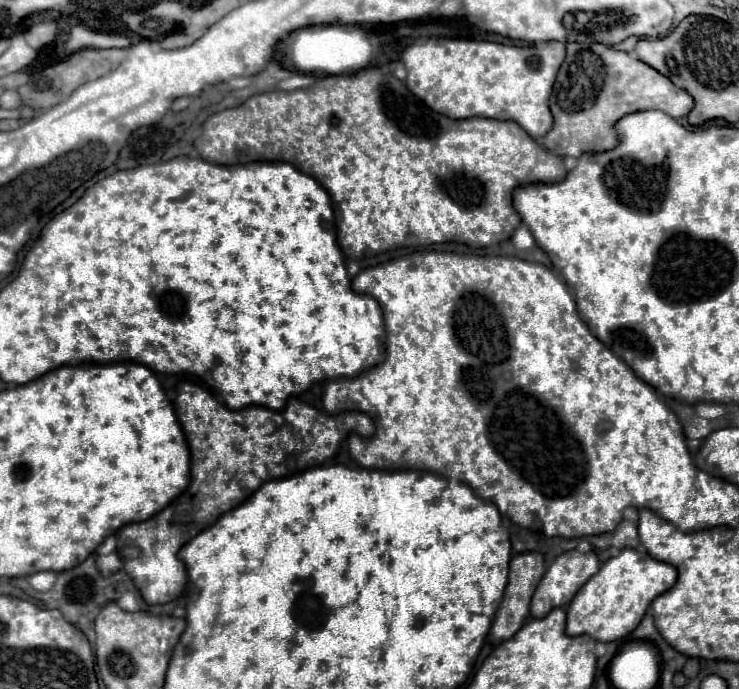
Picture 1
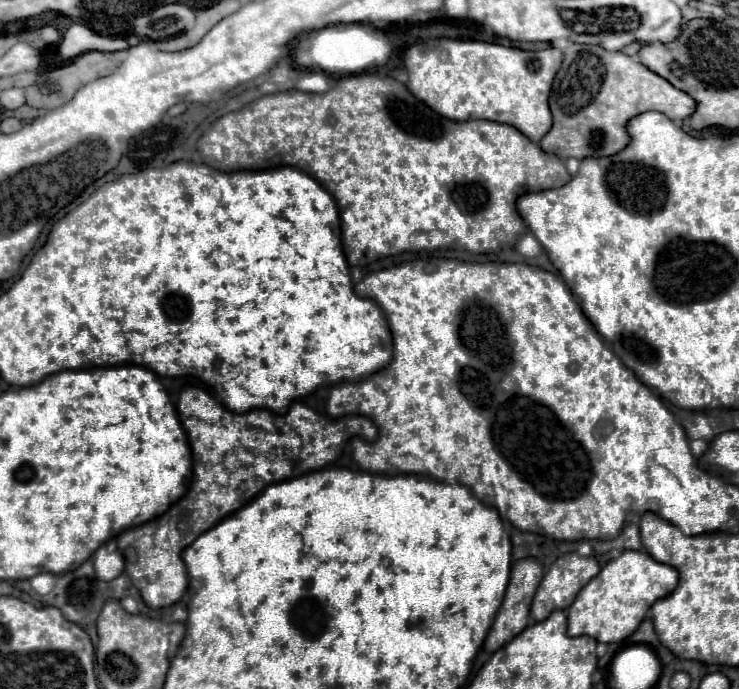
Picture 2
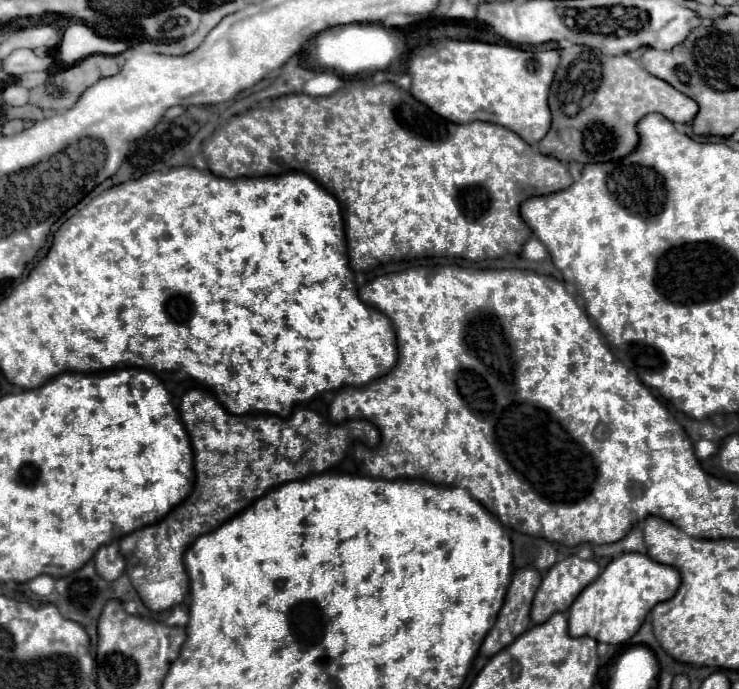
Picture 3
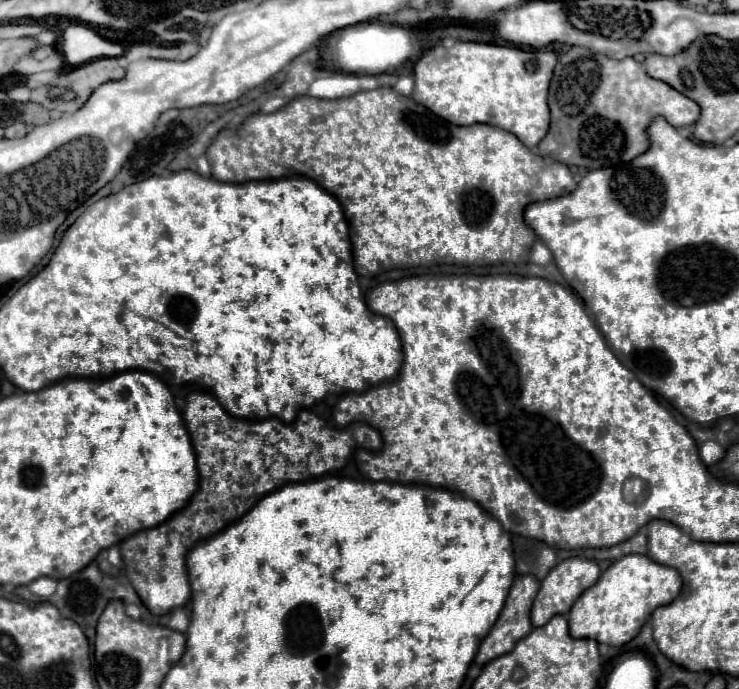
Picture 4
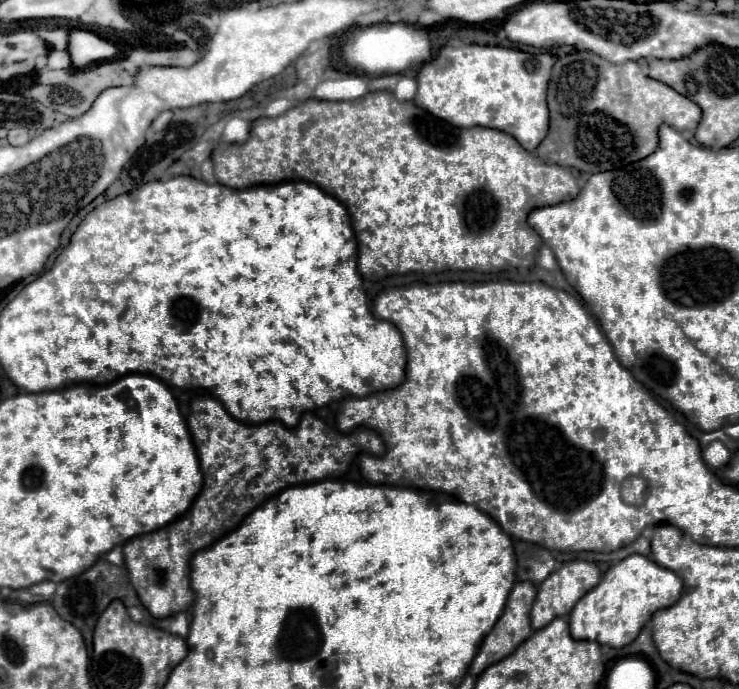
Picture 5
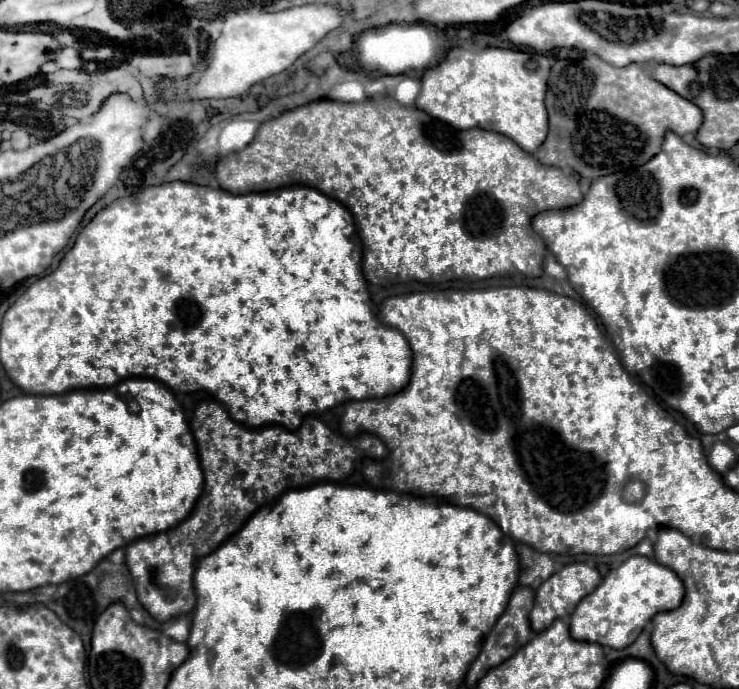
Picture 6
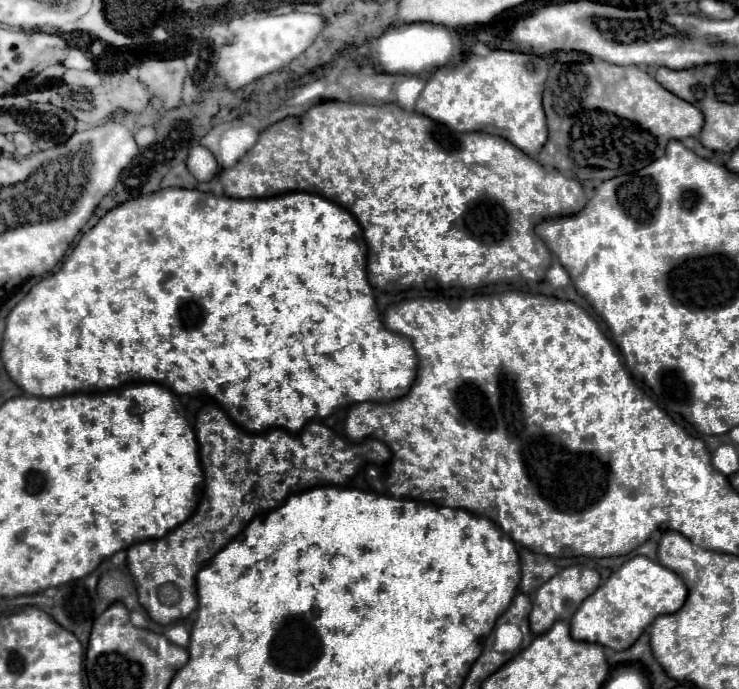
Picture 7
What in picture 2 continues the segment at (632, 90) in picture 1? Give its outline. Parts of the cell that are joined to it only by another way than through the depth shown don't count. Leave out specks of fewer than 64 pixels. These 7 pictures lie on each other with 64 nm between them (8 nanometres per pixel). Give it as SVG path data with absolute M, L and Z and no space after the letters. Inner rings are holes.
M568 44L564 48L562 68L556 74L550 94L554 126L540 140L540 148L562 160L572 156L578 160L588 156L612 156L628 144L628 132L624 124L632 116L658 110L668 114L668 118L674 122L680 122L688 118L694 108L696 102L686 92L674 88L668 80L648 70L632 56L590 44ZM578 106L582 108L578 110Z

